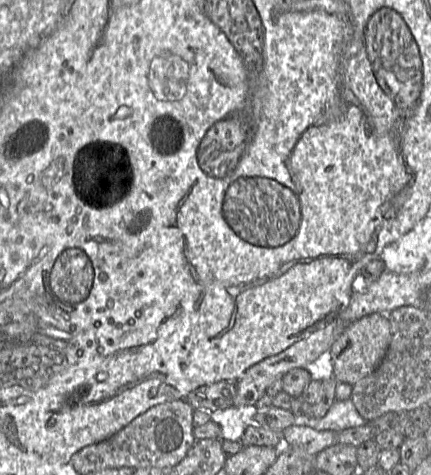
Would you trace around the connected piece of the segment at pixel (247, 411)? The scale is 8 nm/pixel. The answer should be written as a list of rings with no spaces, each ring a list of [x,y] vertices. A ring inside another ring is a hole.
[[[255,405],[231,407],[209,412],[211,420],[221,428],[220,440],[240,442],[247,427],[254,425]]]

